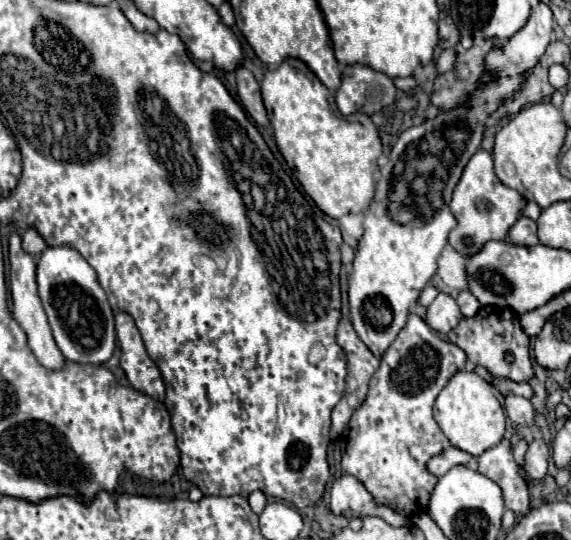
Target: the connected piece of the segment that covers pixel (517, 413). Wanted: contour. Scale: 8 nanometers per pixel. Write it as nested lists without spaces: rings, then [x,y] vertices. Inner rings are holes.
[[[506,395],[506,413],[518,425],[534,425],[534,405],[526,397]]]

